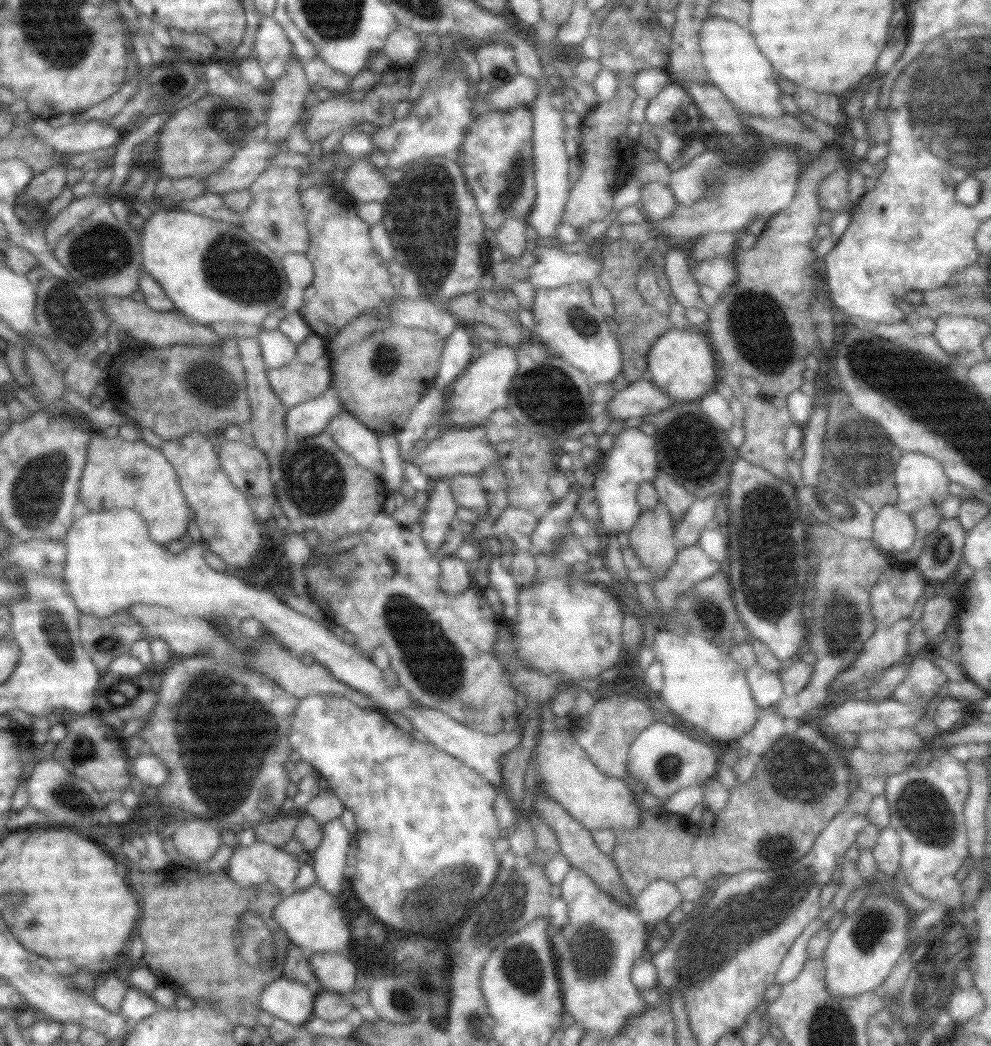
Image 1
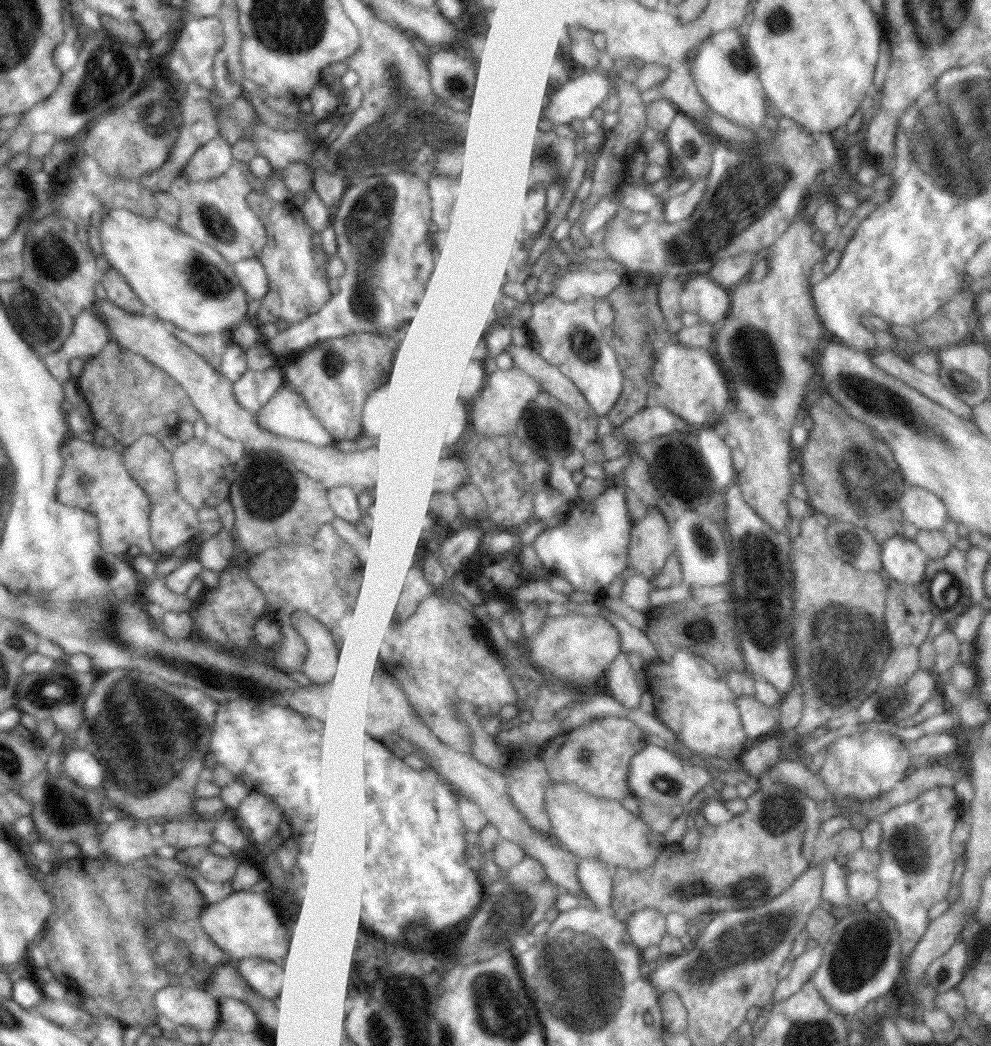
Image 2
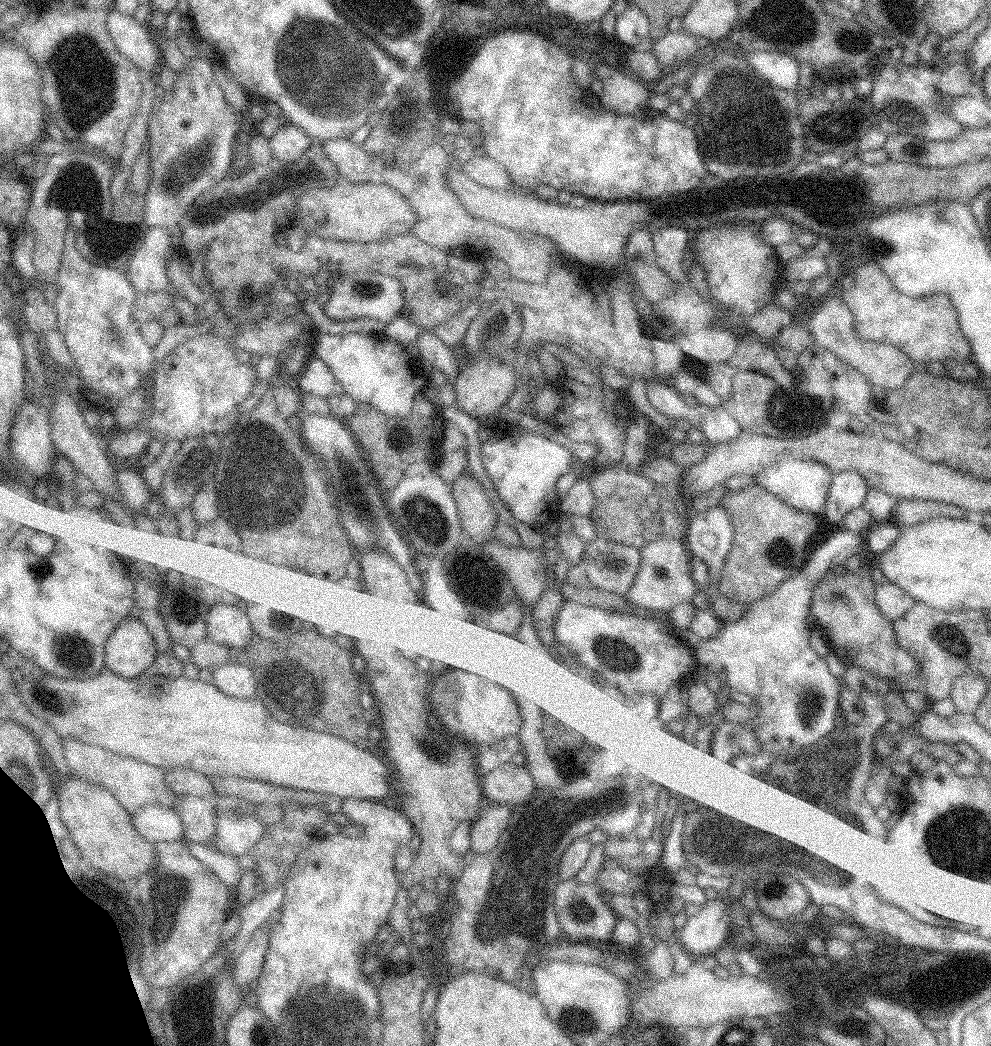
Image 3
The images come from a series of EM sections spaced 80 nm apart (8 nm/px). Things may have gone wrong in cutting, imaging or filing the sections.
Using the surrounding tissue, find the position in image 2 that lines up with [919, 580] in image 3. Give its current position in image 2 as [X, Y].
[221, 281]

